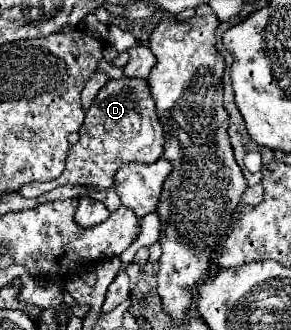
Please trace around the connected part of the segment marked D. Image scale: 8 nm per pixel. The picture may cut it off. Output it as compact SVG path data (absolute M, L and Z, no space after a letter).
M141 78L109 80L97 94L93 106L85 114L85 122L79 128L79 142L69 148L65 172L49 182L29 182L19 194L25 198L37 198L57 186L99 186L111 188L113 174L125 162L155 162L163 154L165 134L155 114L155 102L149 94L149 86Z

